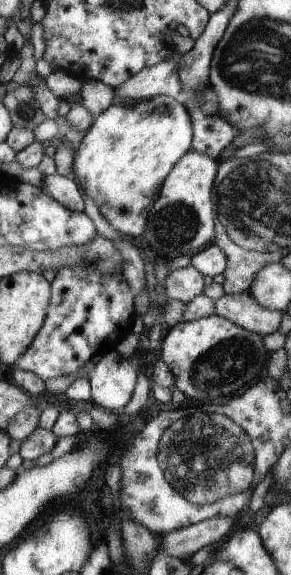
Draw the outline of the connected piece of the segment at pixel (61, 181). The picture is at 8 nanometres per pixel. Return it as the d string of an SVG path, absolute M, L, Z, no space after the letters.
M59 174L43 175L40 187L41 190L45 190L45 194L49 194L49 198L61 202L73 212L81 212L85 208L84 195L74 178Z

